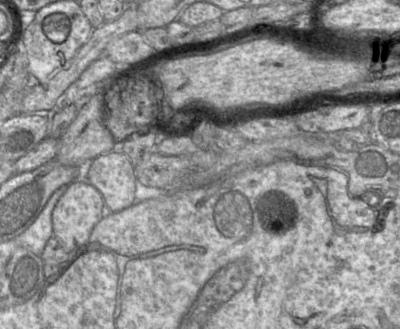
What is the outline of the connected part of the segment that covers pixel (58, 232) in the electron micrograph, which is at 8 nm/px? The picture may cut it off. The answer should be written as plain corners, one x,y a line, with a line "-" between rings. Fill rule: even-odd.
77,179
68,185
53,210
53,234
69,253
76,252
87,243
94,226
109,213
113,212
108,210
101,193
86,179

